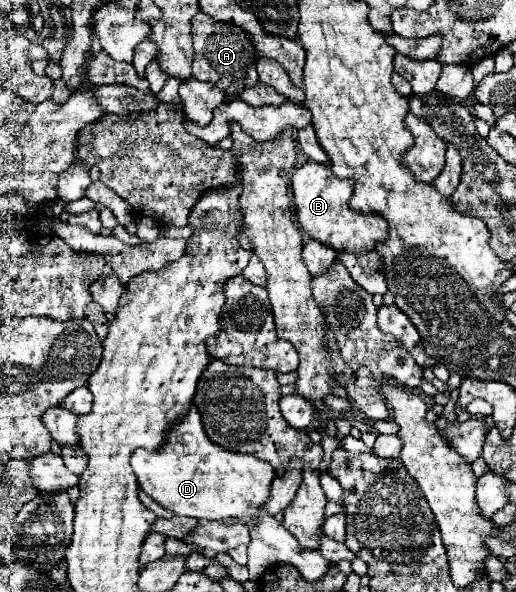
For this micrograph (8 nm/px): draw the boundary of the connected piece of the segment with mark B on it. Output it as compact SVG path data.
M313 160L305 162L293 172L291 188L297 204L297 220L301 228L321 244L327 244L335 252L355 252L363 254L375 248L377 242L383 242L389 236L387 222L375 214L361 214L347 206L347 200L353 192L353 182L337 178L329 166L317 164Z

